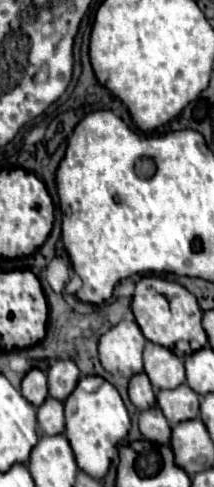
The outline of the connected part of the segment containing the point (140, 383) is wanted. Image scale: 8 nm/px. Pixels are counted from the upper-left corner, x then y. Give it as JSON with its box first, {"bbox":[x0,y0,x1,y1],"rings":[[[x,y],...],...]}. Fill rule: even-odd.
{"bbox":[128,372,156,410],"rings":[[[144,372],[130,378],[128,396],[130,396],[130,402],[138,410],[148,410],[156,404],[156,392],[154,392],[154,388],[152,388],[152,384]]]}

